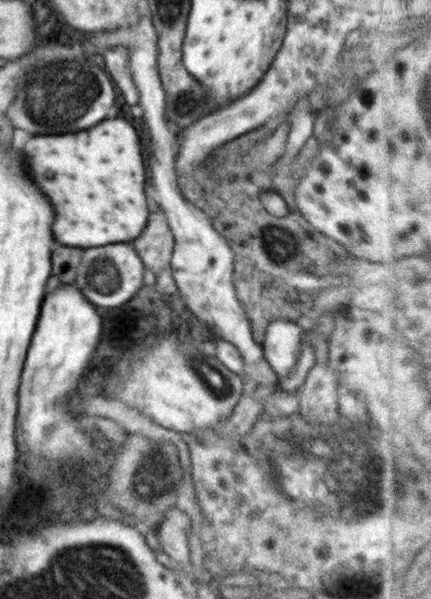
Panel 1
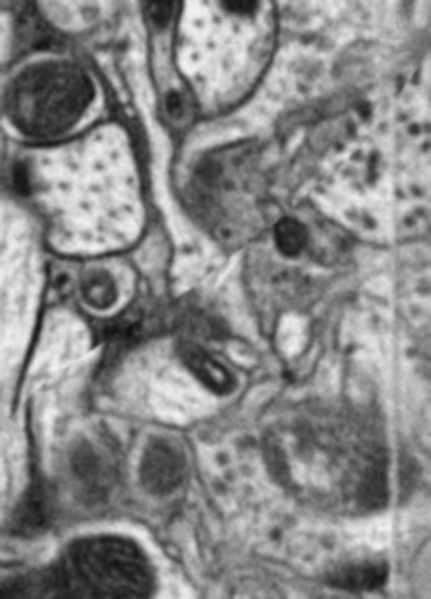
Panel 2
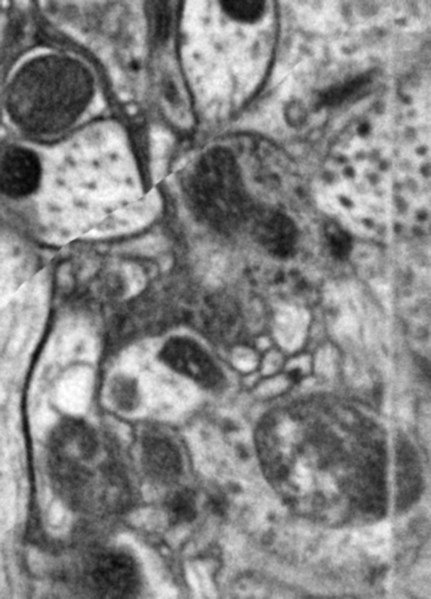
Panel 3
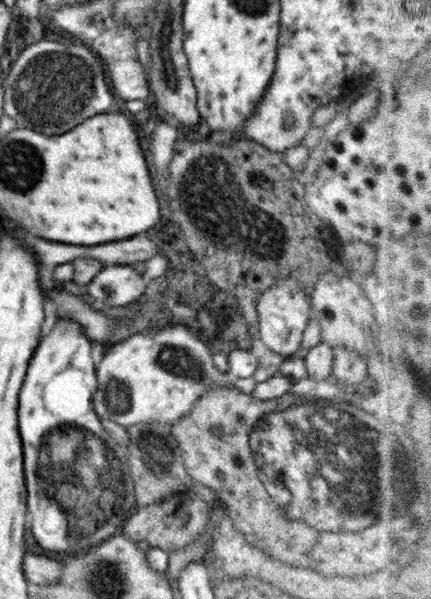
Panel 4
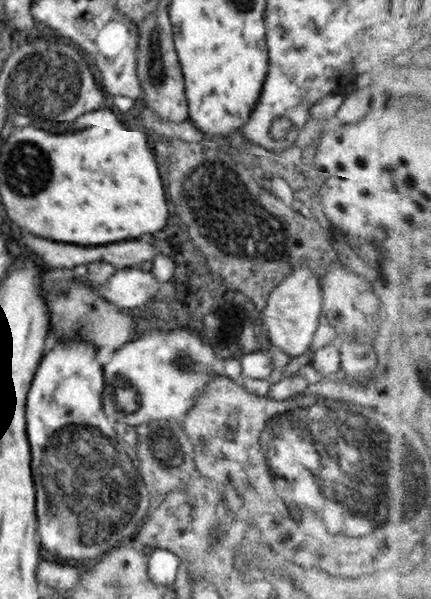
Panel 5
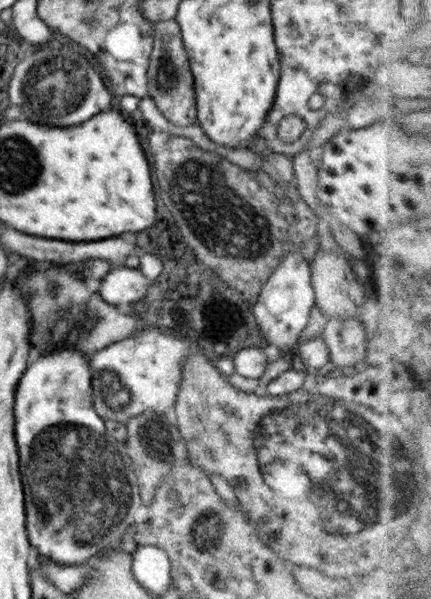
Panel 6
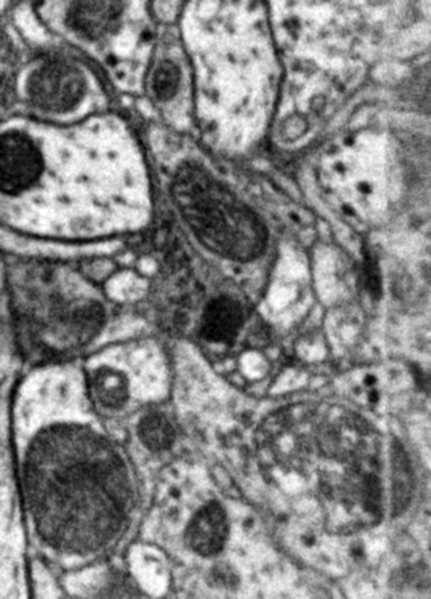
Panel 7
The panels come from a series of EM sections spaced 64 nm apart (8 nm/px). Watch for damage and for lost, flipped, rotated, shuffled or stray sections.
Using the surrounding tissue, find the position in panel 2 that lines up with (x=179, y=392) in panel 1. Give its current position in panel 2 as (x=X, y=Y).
(x=179, y=390)

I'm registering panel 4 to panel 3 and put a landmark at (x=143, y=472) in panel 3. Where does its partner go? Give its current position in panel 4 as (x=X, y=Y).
(x=138, y=477)

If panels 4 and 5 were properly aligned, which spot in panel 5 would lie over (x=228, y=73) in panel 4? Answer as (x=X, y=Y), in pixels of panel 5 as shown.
(x=218, y=71)

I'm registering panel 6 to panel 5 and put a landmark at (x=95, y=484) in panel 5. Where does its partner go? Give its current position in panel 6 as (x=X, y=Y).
(x=85, y=482)

